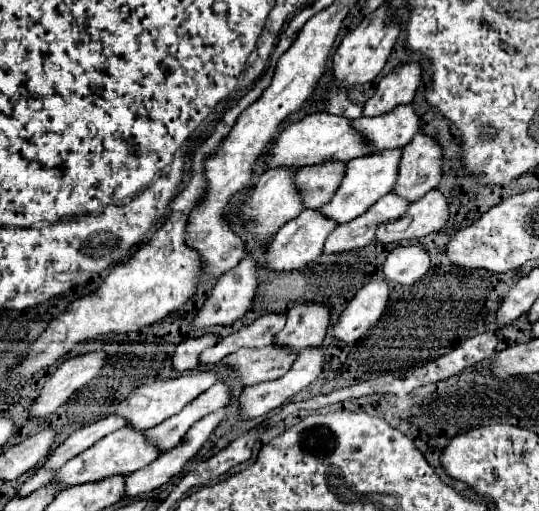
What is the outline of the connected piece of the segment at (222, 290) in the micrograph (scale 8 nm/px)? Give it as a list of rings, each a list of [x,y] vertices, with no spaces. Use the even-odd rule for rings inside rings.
[[[246,256],[238,262],[238,266],[234,266],[230,272],[226,272],[216,286],[210,290],[208,300],[202,304],[202,308],[198,310],[196,318],[192,320],[192,328],[194,330],[202,330],[208,326],[230,326],[232,322],[236,322],[238,318],[242,318],[246,314],[246,310],[250,308],[254,294],[256,294],[256,284],[258,284],[258,270],[256,270],[256,262],[252,260],[252,256]]]

